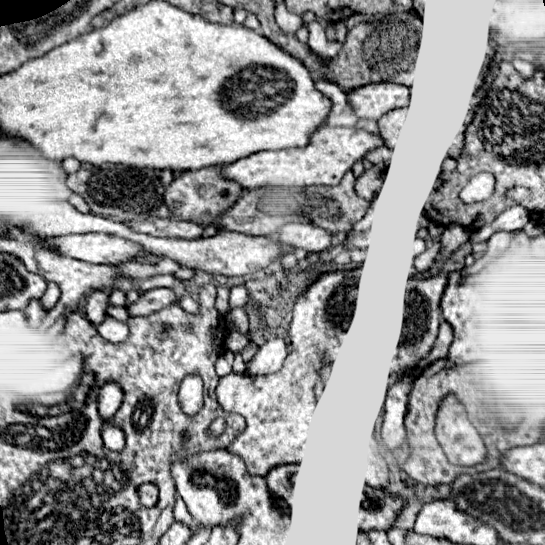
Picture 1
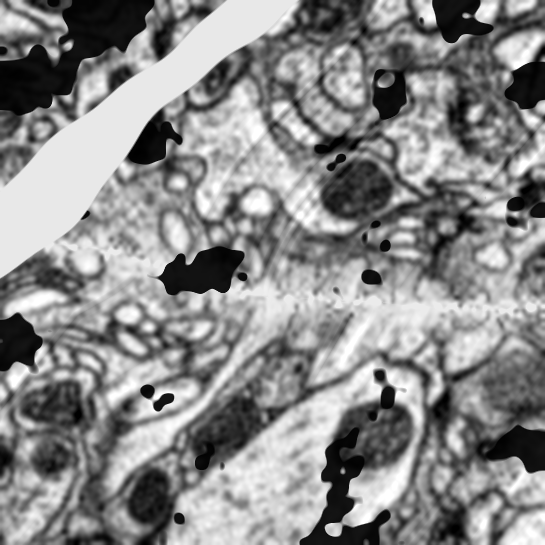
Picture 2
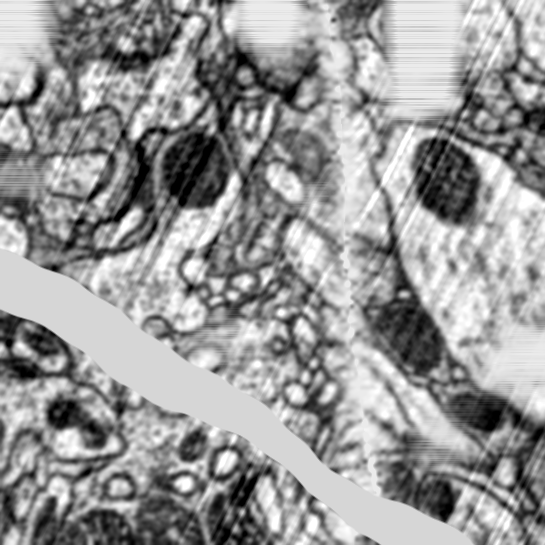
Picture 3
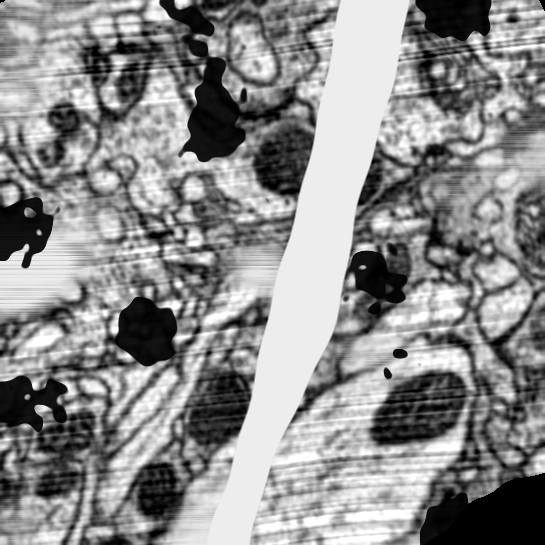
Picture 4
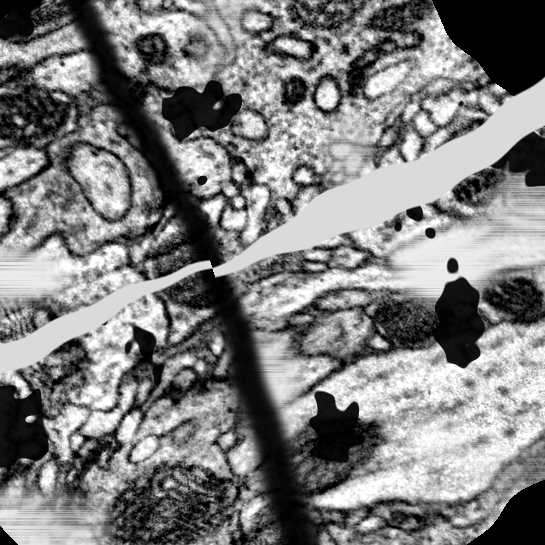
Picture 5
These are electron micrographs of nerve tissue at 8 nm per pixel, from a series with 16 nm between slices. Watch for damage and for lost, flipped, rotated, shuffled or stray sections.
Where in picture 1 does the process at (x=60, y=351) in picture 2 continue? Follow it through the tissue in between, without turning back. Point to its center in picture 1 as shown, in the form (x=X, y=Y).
(x=34, y=313)

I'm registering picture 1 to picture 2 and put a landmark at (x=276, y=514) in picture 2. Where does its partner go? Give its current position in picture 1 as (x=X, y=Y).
(x=128, y=86)

